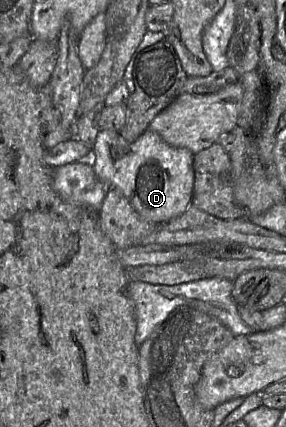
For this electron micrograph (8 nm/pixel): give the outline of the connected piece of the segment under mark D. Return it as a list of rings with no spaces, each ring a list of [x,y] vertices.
[[[147,129],[137,140],[129,143],[120,132],[100,130],[94,142],[91,157],[94,159],[94,171],[98,179],[110,185],[111,188],[118,189],[138,214],[157,223],[158,227],[179,217],[191,205],[195,182],[194,153],[186,148],[169,145],[154,131]]]

